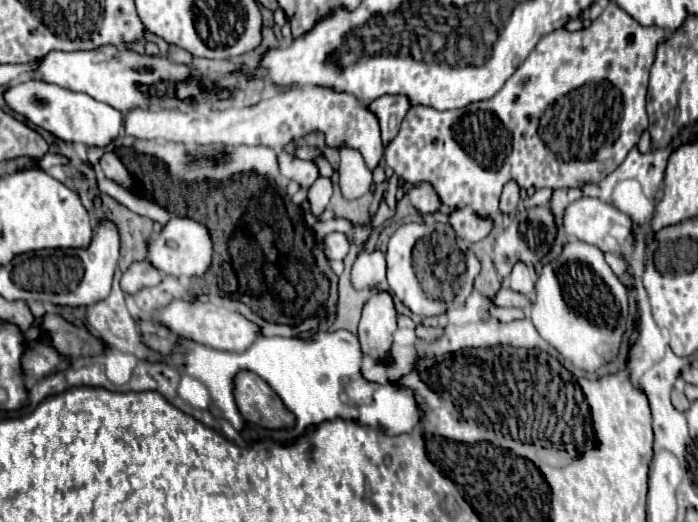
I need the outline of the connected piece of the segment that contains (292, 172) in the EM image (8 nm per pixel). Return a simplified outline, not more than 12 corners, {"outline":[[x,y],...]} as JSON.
{"outline":[[279,153],[281,175],[309,189],[319,177],[313,161]]}

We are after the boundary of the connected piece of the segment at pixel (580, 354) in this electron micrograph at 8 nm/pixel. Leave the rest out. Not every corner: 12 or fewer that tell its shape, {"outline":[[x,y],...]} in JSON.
{"outline":[[569,241],[543,267],[529,319],[573,367],[615,359],[627,287]]}

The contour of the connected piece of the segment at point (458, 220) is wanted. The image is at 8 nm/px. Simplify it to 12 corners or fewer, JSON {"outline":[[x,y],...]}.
{"outline":[[455,211],[449,223],[465,241],[481,241],[491,231],[491,221]]}

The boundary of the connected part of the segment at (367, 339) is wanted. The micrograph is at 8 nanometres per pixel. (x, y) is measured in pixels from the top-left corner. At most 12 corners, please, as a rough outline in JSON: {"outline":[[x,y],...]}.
{"outline":[[389,291],[363,307],[359,341],[381,357],[393,343],[397,309]]}

